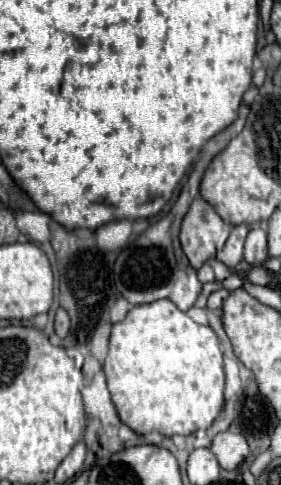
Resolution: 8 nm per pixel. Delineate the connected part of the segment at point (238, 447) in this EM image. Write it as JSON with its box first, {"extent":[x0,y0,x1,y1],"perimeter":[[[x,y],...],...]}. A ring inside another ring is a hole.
{"extent":[212,431,248,469],"perimeter":[[[224,431],[218,433],[212,441],[212,453],[216,455],[218,463],[222,469],[236,469],[248,455],[248,443],[244,439],[244,435],[240,433],[232,433],[232,431]]]}

